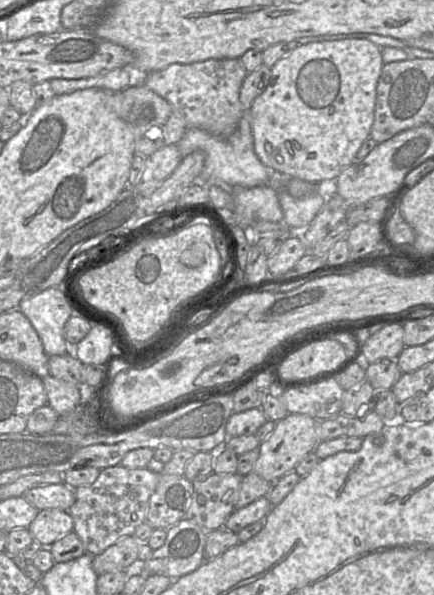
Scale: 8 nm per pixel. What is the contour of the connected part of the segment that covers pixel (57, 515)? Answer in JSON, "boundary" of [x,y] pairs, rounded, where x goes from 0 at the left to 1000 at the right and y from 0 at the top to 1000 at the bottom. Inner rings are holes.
{"boundary":[[[90,857],[65,886],[71,899],[99,919],[115,919],[138,903],[171,892],[171,874],[159,857]]]}

